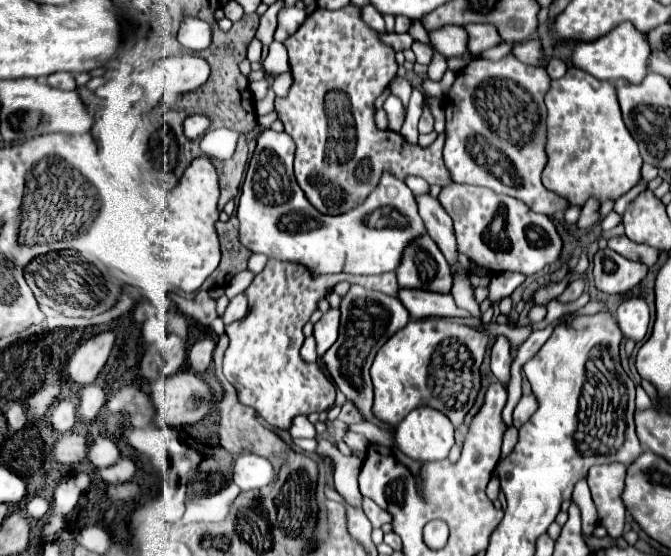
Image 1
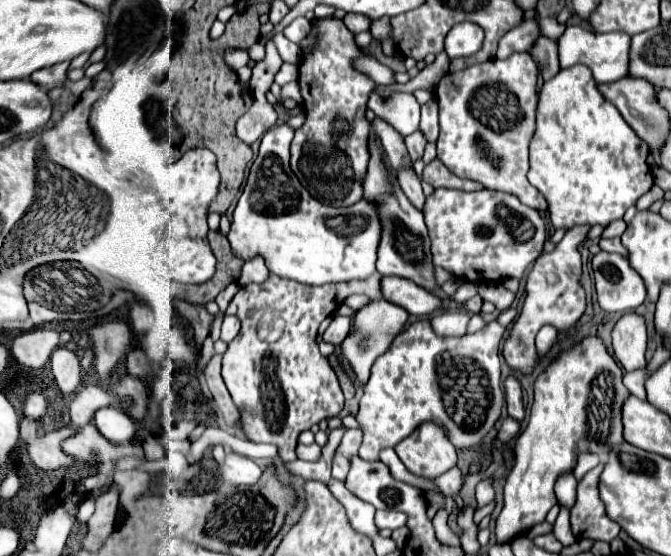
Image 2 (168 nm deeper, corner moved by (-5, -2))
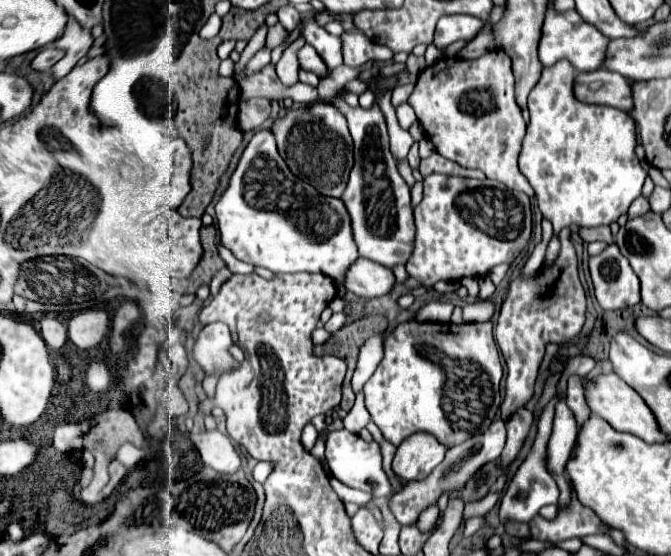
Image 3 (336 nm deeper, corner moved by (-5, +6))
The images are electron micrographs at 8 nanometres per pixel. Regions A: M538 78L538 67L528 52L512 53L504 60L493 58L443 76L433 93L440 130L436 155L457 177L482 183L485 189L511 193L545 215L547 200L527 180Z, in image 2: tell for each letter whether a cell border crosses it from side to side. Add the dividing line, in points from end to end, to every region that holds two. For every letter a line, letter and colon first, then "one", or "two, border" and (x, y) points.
A: one

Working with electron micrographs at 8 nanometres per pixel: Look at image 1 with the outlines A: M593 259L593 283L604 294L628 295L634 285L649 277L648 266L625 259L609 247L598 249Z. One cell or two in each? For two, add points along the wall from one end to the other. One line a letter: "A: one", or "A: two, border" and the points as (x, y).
A: one

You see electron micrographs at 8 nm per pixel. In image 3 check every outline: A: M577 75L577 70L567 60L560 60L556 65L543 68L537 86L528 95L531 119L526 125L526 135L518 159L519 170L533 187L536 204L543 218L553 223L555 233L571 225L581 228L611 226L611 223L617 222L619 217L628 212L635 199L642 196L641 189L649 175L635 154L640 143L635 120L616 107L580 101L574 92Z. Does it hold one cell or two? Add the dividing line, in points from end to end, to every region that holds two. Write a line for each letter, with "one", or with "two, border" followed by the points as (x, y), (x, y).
A: one

